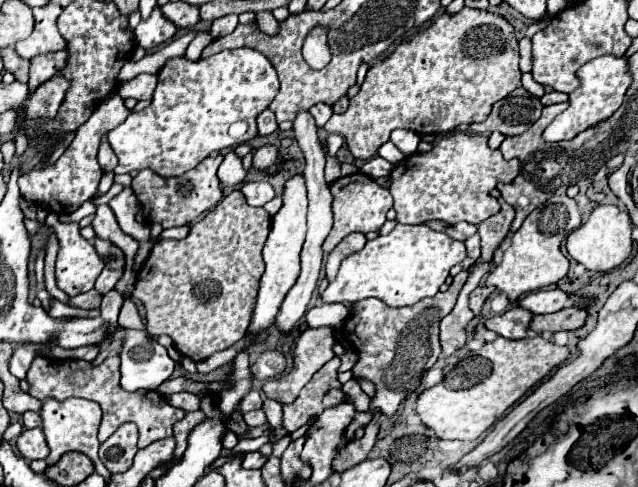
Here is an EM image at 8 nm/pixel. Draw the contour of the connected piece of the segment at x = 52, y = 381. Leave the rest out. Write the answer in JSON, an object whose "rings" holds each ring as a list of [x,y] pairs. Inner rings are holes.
{"rings":[[[37,356],[33,366],[27,372],[27,382],[31,384],[29,394],[47,400],[67,400],[71,396],[93,400],[103,410],[103,422],[99,426],[99,442],[105,442],[123,422],[133,422],[139,428],[139,448],[149,446],[155,440],[169,438],[173,434],[173,424],[185,416],[185,410],[175,408],[167,402],[165,396],[155,392],[155,400],[149,398],[149,392],[125,392],[119,384],[119,360],[105,358],[101,364],[93,364],[87,360],[51,360],[45,356]]]}

